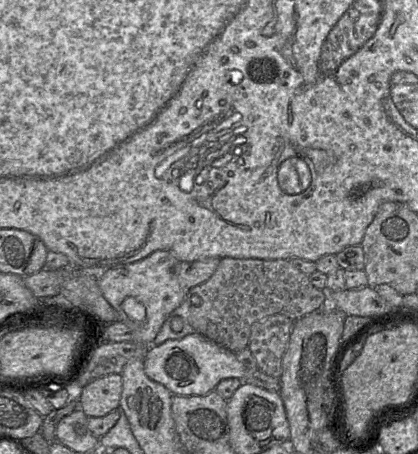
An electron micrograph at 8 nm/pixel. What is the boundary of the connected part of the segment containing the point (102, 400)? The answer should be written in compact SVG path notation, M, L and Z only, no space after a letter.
M121 374L98 378L79 390L79 404L87 417L103 417L119 409L122 394Z

